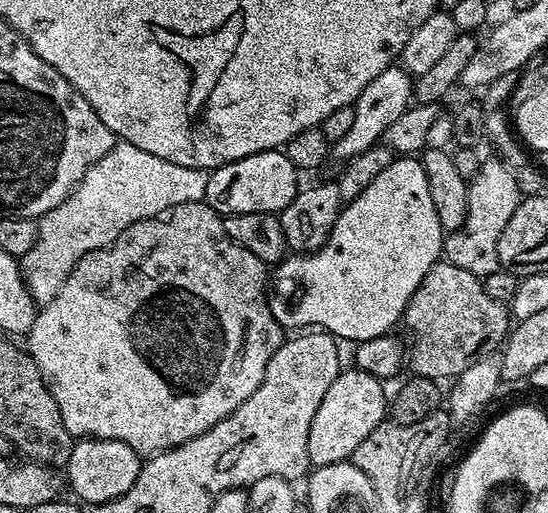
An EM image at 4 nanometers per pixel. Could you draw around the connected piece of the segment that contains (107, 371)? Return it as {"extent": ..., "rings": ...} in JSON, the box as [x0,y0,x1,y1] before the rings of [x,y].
{"extent":[26,200,286,458],"rings":[[[203,200],[186,202],[152,219],[134,222],[118,234],[112,244],[86,254],[77,262],[62,283],[57,296],[39,309],[36,320],[26,335],[26,351],[37,363],[50,394],[58,404],[66,430],[73,438],[126,442],[126,446],[147,458],[206,434],[214,425],[238,410],[246,398],[254,394],[254,390],[258,390],[270,366],[270,358],[274,358],[274,350],[278,350],[278,346],[286,339],[285,329],[274,318],[273,305],[268,304],[268,296],[264,293],[267,284],[270,284],[269,269],[261,260],[254,258],[250,250],[238,246],[238,242],[226,234],[221,216]]]}

